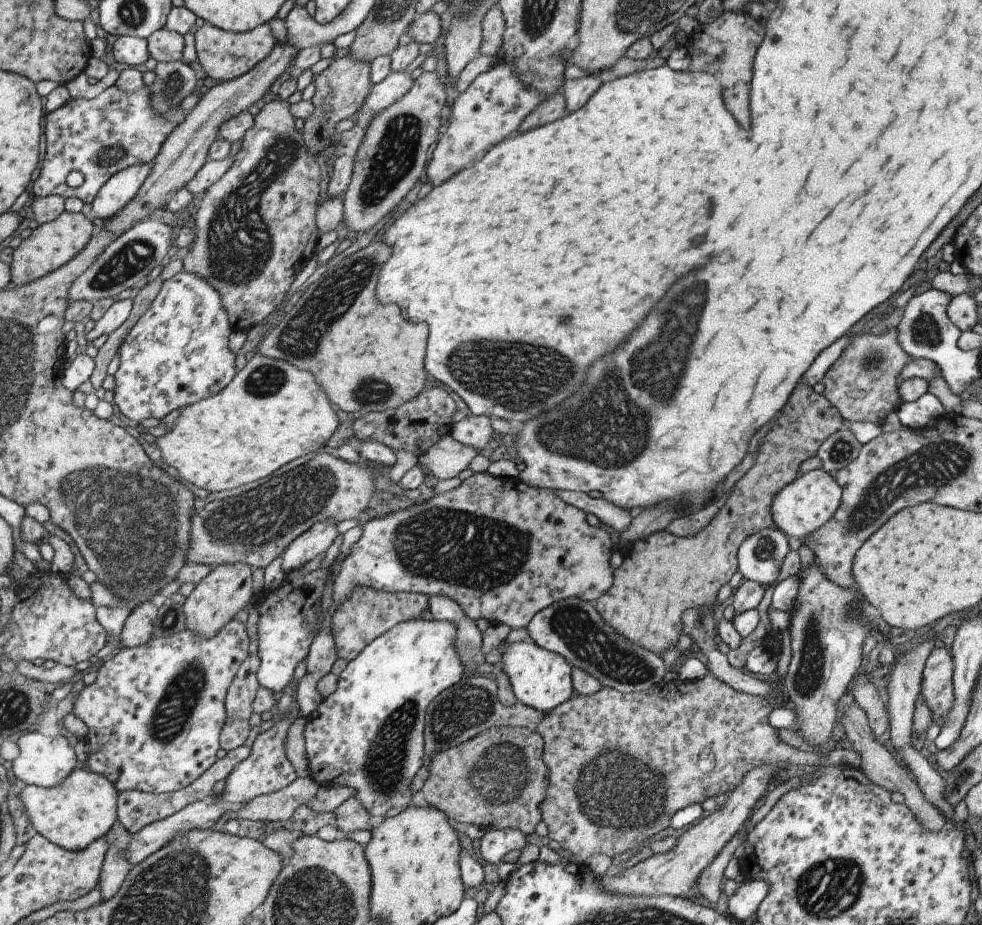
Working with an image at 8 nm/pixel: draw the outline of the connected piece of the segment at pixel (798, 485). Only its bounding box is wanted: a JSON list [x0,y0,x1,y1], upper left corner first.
[770,468,842,538]

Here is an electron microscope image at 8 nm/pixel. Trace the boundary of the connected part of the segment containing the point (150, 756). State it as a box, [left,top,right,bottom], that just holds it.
[72,619,250,794]

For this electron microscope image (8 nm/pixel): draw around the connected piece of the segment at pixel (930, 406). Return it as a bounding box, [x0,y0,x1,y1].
[895,394,948,430]

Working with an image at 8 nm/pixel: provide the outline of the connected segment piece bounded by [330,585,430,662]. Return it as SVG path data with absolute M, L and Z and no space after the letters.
M356 586L350 598L334 610L330 618L330 634L334 639L337 658L347 662L353 661L366 649L366 646L390 630L400 622L408 622L414 618L422 618L424 611L430 610L428 596L421 593L381 592L370 586Z

